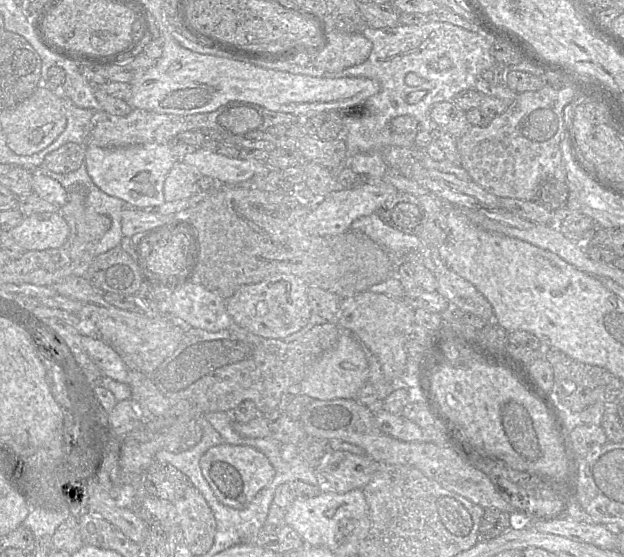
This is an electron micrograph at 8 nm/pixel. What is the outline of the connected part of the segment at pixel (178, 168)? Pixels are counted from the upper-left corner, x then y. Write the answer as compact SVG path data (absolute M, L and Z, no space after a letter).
M176 160L164 181L165 201L172 202L195 195L195 183L199 173L195 167Z

